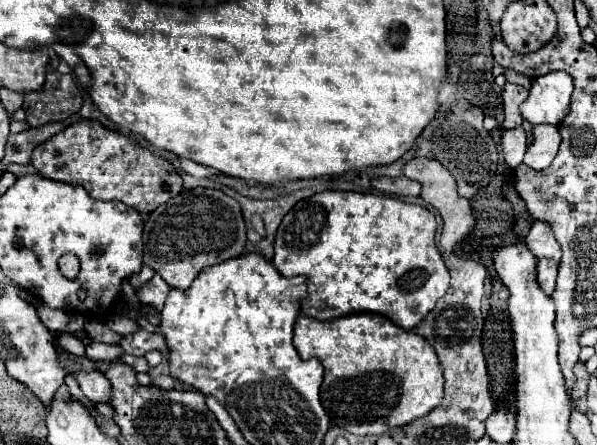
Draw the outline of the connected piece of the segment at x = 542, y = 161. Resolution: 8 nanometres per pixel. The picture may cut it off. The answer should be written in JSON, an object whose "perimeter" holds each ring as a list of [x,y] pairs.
{"perimeter":[[[537,125],[537,127],[533,127],[533,135],[535,135],[535,141],[533,141],[533,145],[527,147],[523,163],[535,171],[543,171],[555,159],[561,137],[559,137],[559,131],[555,125]]]}

